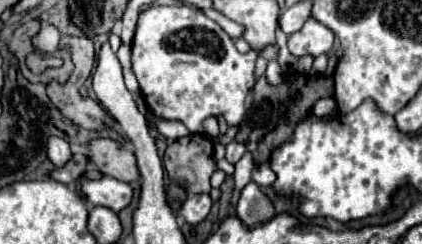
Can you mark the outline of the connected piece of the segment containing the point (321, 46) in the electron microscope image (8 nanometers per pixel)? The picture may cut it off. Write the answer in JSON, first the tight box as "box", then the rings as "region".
{"box":[288,18,334,56],"region":[[[308,18],[302,30],[288,36],[288,48],[294,56],[320,56],[324,52],[330,52],[334,44],[334,32],[328,30],[322,22],[316,22],[316,18]]]}

